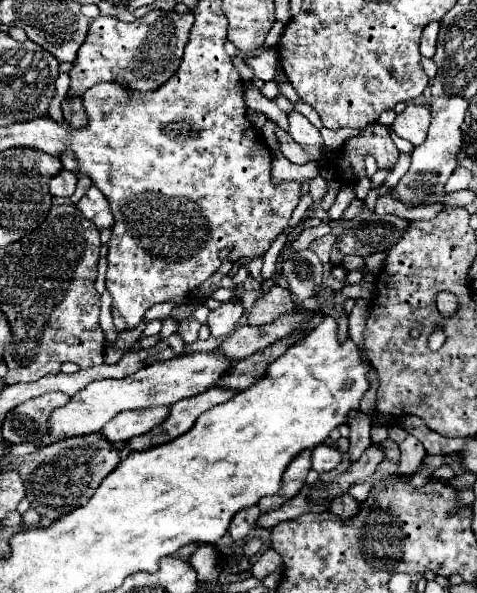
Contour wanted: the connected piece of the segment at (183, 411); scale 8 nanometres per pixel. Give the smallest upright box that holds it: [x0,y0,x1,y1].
[128,387,236,451]

